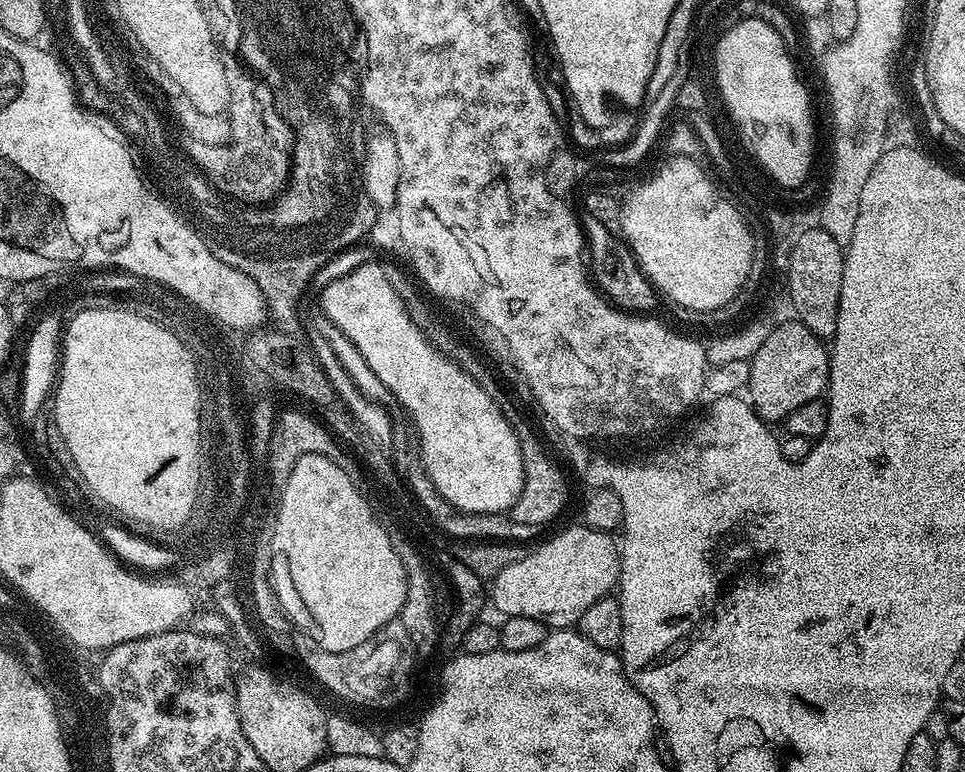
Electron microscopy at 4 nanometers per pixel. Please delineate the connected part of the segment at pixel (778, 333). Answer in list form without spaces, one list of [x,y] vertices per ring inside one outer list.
[[[779,324],[750,359],[750,378],[747,399],[765,422],[784,420],[799,408],[812,404],[825,395],[828,387],[829,349],[826,344],[813,340],[804,328]]]

